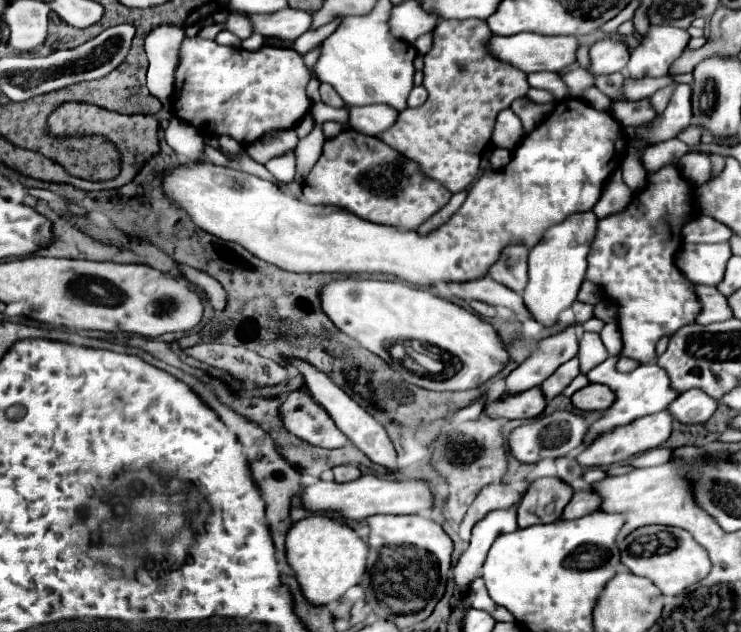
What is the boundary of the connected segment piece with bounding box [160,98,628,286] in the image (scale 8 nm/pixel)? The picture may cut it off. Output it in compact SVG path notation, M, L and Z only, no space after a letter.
M566 98L556 104L554 112L546 122L542 122L534 132L524 136L524 140L514 148L512 160L504 166L504 170L488 170L484 172L470 188L460 210L428 236L420 236L416 232L394 230L392 226L366 222L348 210L324 206L316 208L302 200L292 198L278 190L272 182L262 180L258 176L246 174L234 166L216 166L212 162L200 160L190 164L180 164L168 170L162 176L160 188L164 196L180 210L188 214L188 218L196 224L196 228L246 248L256 258L270 262L278 268L290 272L342 272L342 274L394 274L400 280L406 280L416 286L428 286L436 282L468 282L470 278L486 276L490 262L498 258L498 250L506 246L506 242L526 242L526 246L534 246L542 234L562 222L566 216L574 212L592 210L598 202L600 192L608 176L624 162L626 158L628 138L624 136L624 128L618 120L614 120L608 112L600 112L588 106L584 100Z

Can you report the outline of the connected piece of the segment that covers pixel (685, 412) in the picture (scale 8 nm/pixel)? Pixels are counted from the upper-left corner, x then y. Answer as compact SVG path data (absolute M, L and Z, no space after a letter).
M698 388L686 390L682 392L672 404L670 404L670 412L676 420L684 422L684 424L702 424L706 422L714 410L718 406L718 400L710 398L708 394L704 394Z

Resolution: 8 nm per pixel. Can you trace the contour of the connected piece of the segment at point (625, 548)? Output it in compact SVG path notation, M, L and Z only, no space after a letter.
M642 526L628 534L620 544L620 560L622 564L636 576L644 576L652 580L662 594L676 596L690 584L700 582L710 574L710 558L698 542L694 542L692 534L682 528L672 526Z

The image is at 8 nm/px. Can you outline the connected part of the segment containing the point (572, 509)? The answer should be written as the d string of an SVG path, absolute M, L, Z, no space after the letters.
M590 488L580 490L572 496L572 502L564 508L564 512L558 520L576 520L586 514L592 514L594 510L598 510L598 502L600 502L600 498Z

